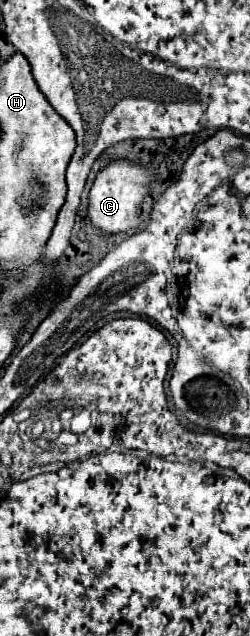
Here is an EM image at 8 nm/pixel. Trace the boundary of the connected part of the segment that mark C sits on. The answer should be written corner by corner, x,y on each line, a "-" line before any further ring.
111,162
95,178
89,192
89,218
95,228
105,234
135,232
141,228
139,212
143,210
143,200
147,196
147,186
153,182
153,172
139,166
137,162

